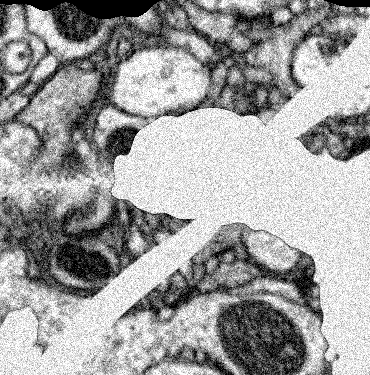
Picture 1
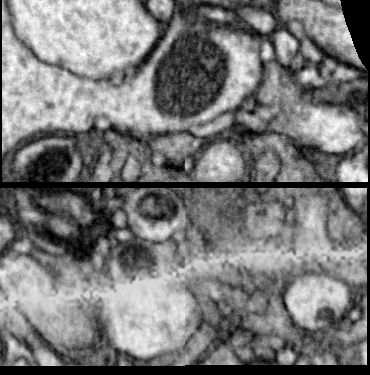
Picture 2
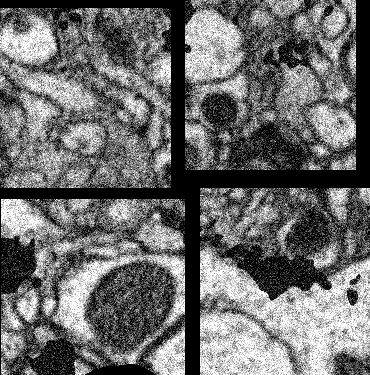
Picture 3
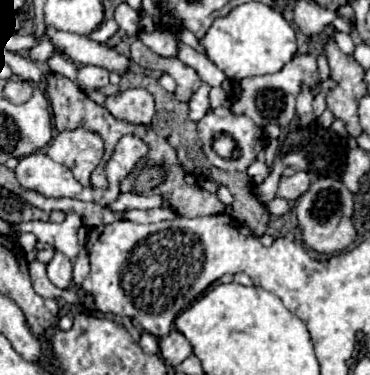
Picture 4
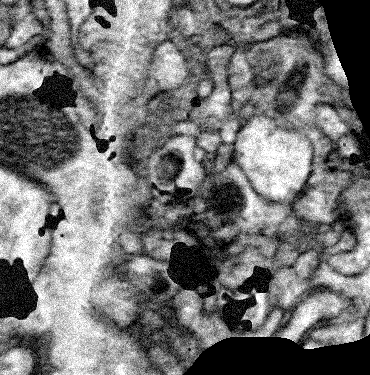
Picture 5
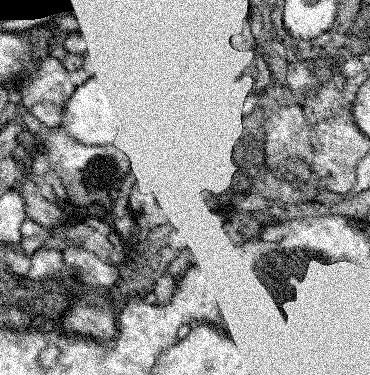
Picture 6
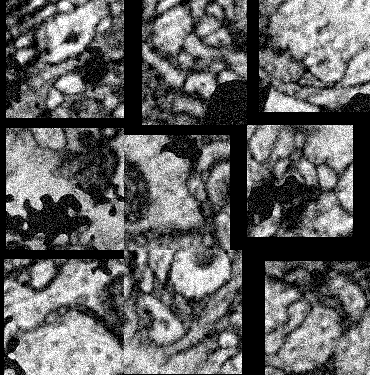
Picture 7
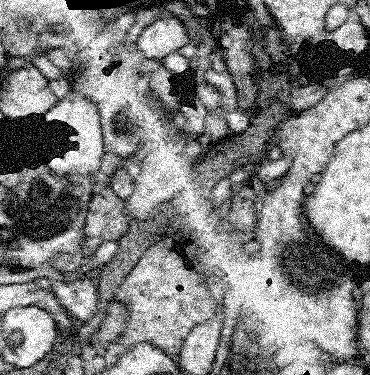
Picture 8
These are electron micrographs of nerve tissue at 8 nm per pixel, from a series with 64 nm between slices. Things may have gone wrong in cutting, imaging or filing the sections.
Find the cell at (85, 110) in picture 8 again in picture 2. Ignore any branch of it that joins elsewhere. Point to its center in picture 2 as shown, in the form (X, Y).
(146, 318)

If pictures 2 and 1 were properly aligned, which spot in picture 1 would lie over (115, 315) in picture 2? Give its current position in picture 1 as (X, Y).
(119, 89)

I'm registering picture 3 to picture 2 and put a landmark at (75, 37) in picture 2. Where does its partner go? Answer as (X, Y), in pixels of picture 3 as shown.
(249, 359)

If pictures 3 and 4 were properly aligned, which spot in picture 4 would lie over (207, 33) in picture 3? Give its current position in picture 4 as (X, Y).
(253, 27)

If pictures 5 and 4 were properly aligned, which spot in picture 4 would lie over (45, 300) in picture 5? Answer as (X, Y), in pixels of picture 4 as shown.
(322, 319)

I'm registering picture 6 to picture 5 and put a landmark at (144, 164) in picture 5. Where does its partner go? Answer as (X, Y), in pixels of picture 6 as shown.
(214, 200)

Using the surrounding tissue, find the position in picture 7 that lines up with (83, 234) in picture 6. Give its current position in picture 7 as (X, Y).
(242, 63)

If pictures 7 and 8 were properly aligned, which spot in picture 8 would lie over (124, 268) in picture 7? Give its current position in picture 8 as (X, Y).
(24, 261)

